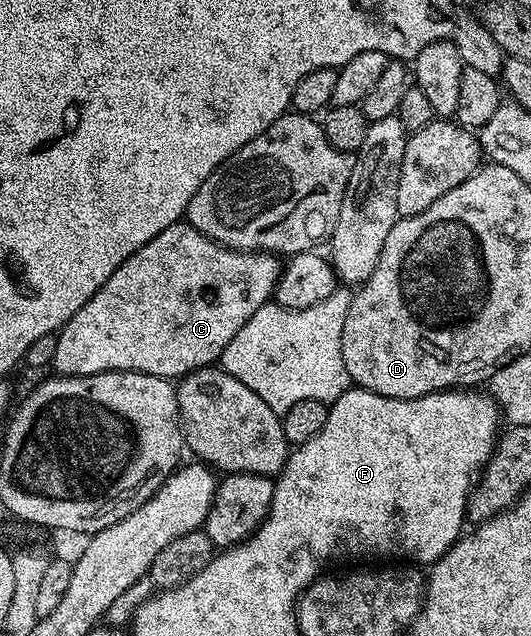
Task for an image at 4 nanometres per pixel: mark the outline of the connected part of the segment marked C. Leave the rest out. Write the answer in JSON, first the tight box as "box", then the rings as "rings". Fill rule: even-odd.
{"box":[53,222,283,381],"rings":[[[176,222],[168,229],[164,229],[164,233],[152,237],[152,241],[148,241],[139,251],[132,253],[132,257],[125,259],[120,269],[116,269],[116,273],[108,277],[105,285],[63,325],[61,331],[57,332],[53,370],[56,369],[58,375],[99,375],[105,371],[139,371],[145,375],[155,375],[161,379],[174,381],[181,376],[189,375],[191,371],[197,371],[200,367],[209,367],[215,361],[221,360],[223,349],[232,341],[236,333],[244,328],[249,318],[262,306],[271,302],[274,287],[282,276],[282,269],[283,264],[279,256],[264,251],[234,251],[230,247],[223,247],[215,239],[200,234],[189,223]]]}

